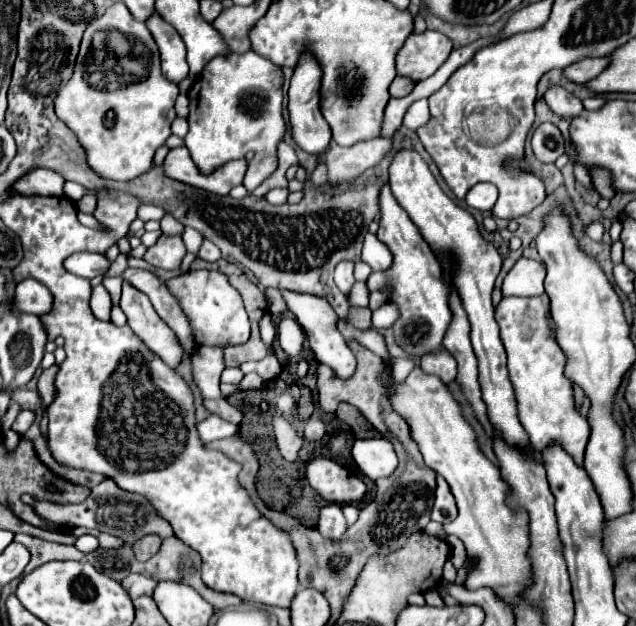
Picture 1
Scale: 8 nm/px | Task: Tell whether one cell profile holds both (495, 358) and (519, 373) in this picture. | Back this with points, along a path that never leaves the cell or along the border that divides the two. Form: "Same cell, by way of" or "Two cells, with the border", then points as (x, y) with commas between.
Two cells, with the border (495, 308), (495, 318), (499, 325), (499, 334), (507, 353), (509, 378), (516, 396), (520, 423), (522, 423), (524, 428)

